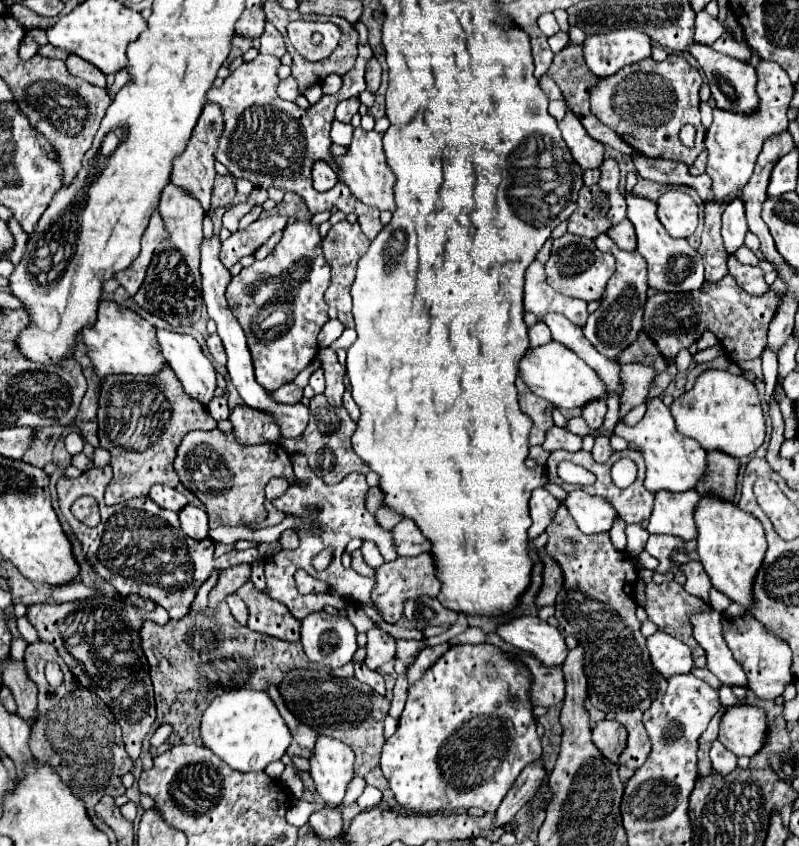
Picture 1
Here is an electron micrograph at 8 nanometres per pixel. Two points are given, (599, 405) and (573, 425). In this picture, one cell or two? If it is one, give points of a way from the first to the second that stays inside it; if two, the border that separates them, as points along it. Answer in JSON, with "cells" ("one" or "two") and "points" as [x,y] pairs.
{"cells":"two","points":[[582,417],[584,418],[584,420],[586,420],[586,424],[588,424],[588,426],[592,430],[598,430],[602,427]]}

